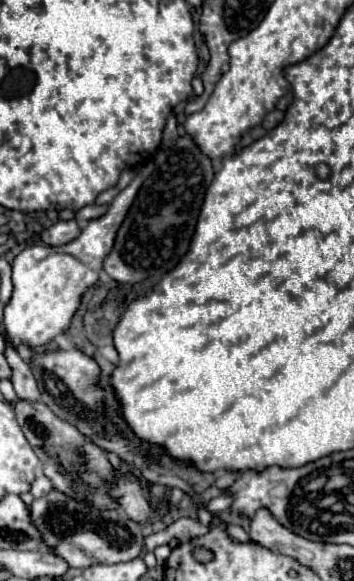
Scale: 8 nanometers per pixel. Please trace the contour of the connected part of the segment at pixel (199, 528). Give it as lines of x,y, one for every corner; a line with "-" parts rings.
214,515
210,525
205,528
199,523
199,521
193,521
193,519
187,519
187,517
181,517
181,519
177,519
175,523
167,525
163,531
147,535
143,543
145,543
145,549
155,549
157,545
167,545
173,537
179,539
179,541
183,543
183,541
189,541
191,537
197,537
197,535
207,533
207,531
211,529
211,525
218,525
221,521
222,519
219,516

